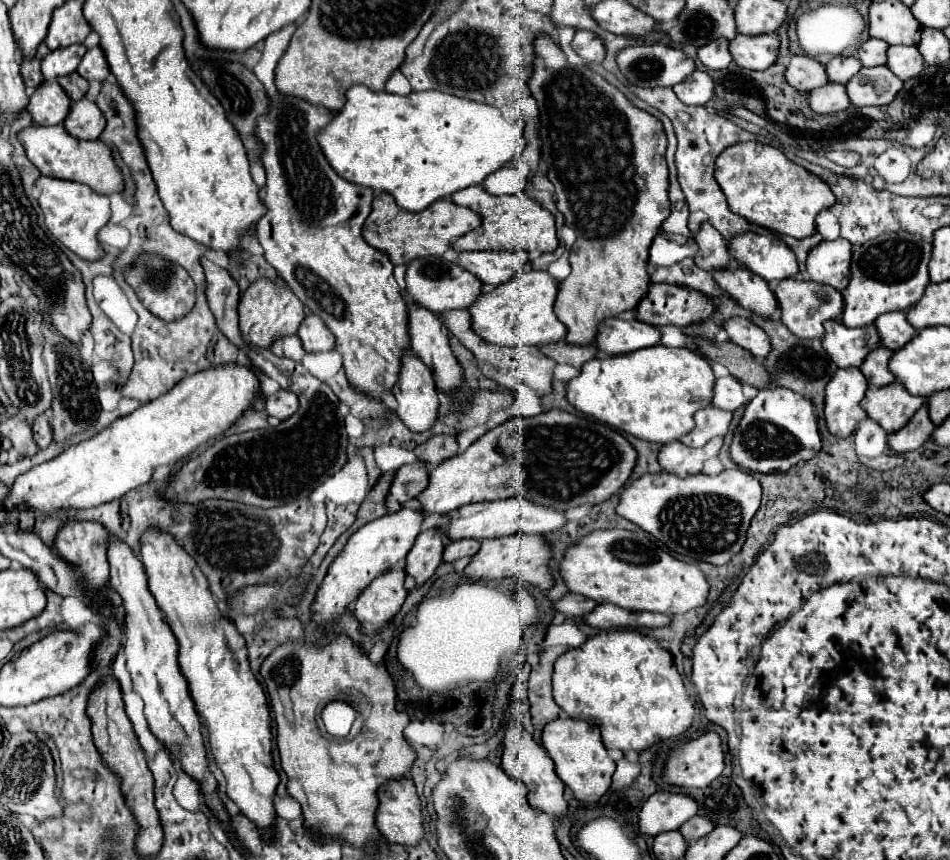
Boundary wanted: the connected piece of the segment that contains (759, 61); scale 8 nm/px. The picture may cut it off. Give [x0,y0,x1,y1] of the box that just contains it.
[730,35,780,71]

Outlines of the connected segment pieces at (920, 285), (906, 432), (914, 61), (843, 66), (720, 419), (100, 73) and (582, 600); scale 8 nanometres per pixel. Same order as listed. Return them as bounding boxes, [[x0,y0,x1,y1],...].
[[840,231,932,327],[888,405,934,453],[886,45,924,79],[826,57,862,83],[680,407,732,447],[78,45,110,81],[554,593,598,619]]

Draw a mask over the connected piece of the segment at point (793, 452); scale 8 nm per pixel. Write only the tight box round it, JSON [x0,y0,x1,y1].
[730,387,820,473]

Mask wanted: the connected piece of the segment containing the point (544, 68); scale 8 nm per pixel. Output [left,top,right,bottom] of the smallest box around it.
[528,35,670,345]

